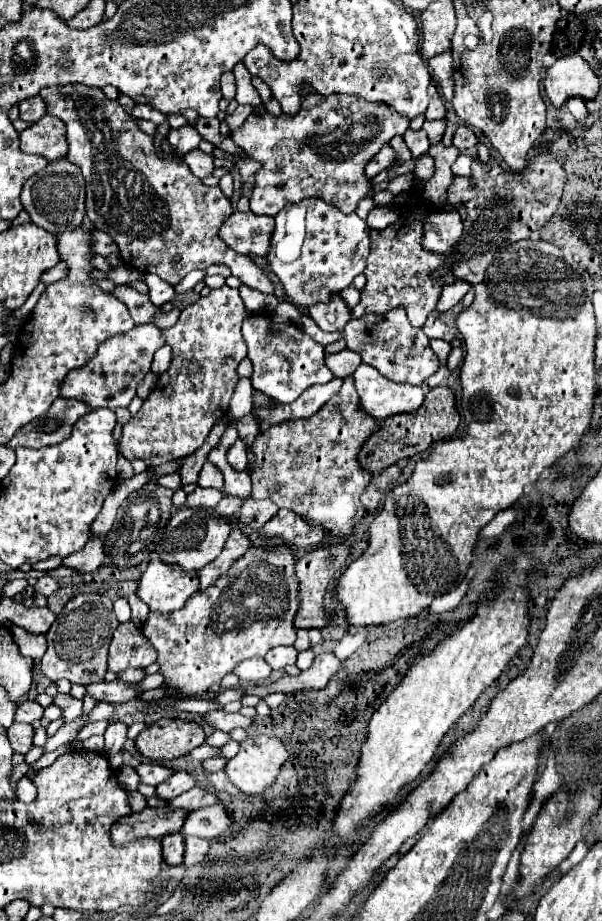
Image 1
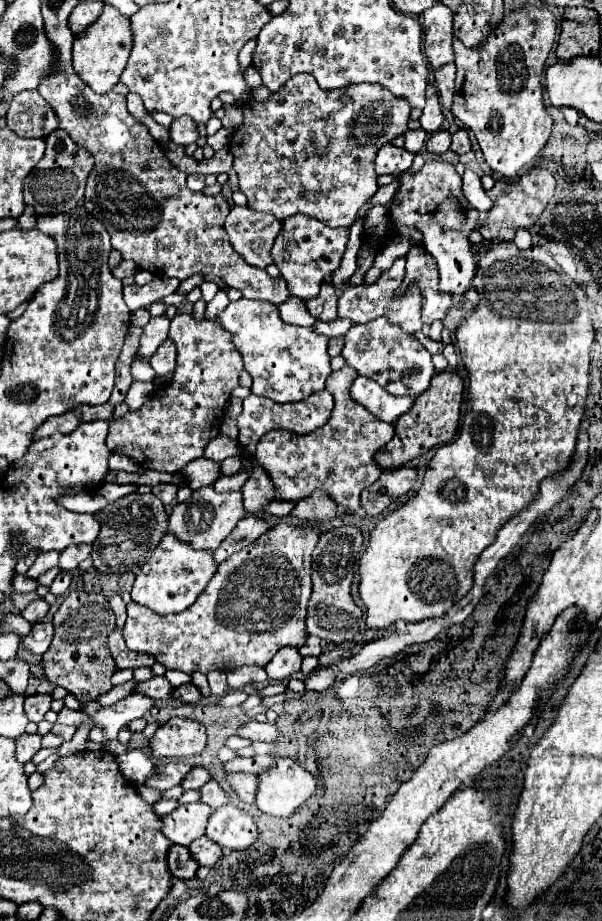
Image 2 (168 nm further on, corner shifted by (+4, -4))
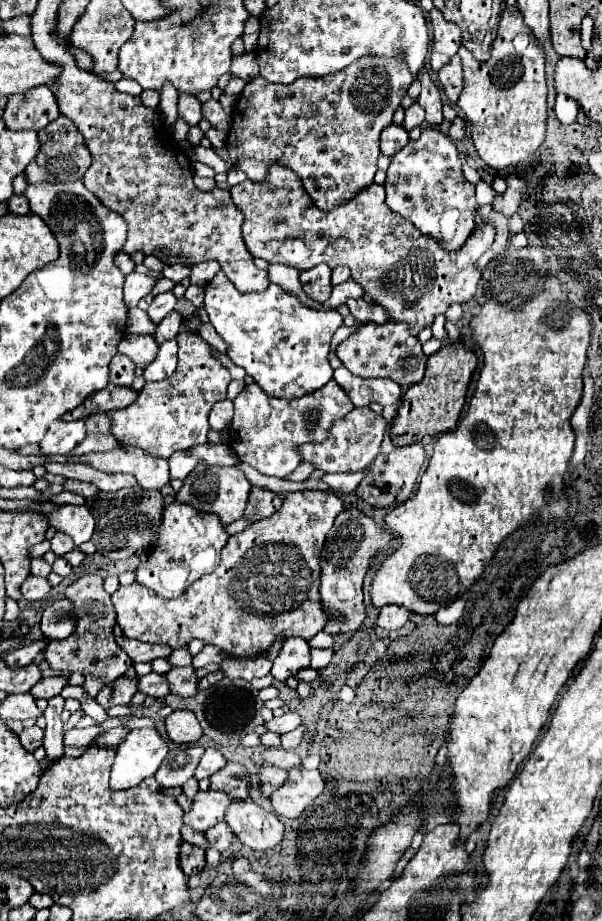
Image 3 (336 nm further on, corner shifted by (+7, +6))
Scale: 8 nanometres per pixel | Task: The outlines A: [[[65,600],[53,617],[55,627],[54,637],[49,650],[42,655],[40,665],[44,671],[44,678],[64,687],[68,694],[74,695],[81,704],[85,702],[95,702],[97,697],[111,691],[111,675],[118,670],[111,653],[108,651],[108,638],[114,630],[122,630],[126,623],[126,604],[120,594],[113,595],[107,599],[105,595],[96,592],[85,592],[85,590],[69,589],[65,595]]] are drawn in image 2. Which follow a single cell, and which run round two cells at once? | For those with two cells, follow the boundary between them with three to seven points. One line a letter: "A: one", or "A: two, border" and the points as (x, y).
A: two, border (108, 599), (110, 609), (115, 617), (116, 629)

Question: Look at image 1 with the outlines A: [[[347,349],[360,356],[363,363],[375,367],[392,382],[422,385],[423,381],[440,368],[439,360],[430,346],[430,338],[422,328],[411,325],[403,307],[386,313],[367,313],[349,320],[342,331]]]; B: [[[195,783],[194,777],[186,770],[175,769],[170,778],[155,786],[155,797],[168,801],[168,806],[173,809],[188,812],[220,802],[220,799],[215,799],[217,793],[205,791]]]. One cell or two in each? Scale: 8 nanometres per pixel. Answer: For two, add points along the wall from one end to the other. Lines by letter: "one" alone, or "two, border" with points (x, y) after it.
A: one
B: two, border (195, 786), (184, 790), (168, 801)

